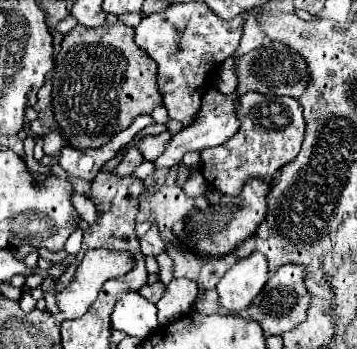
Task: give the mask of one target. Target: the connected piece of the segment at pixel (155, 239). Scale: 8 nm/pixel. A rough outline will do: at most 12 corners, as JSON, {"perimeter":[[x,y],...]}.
{"perimeter":[[154,221],[150,230],[139,237],[144,256],[158,256],[166,244]]}

